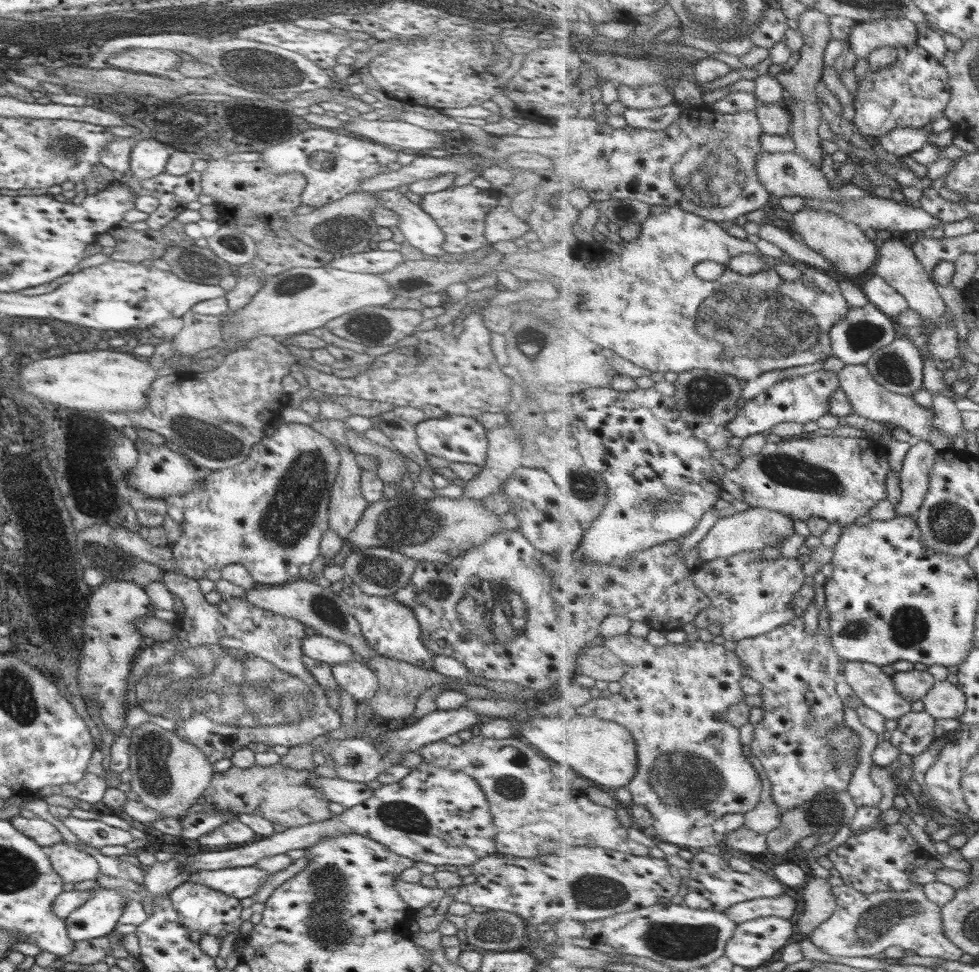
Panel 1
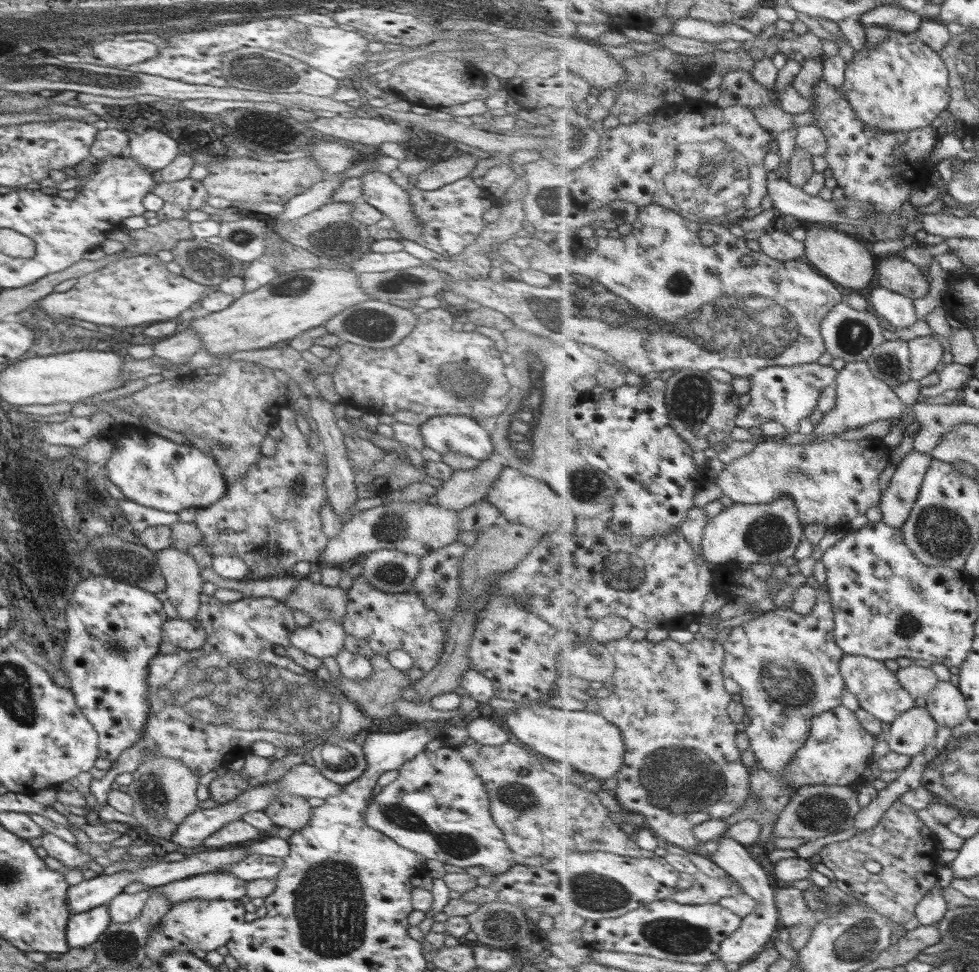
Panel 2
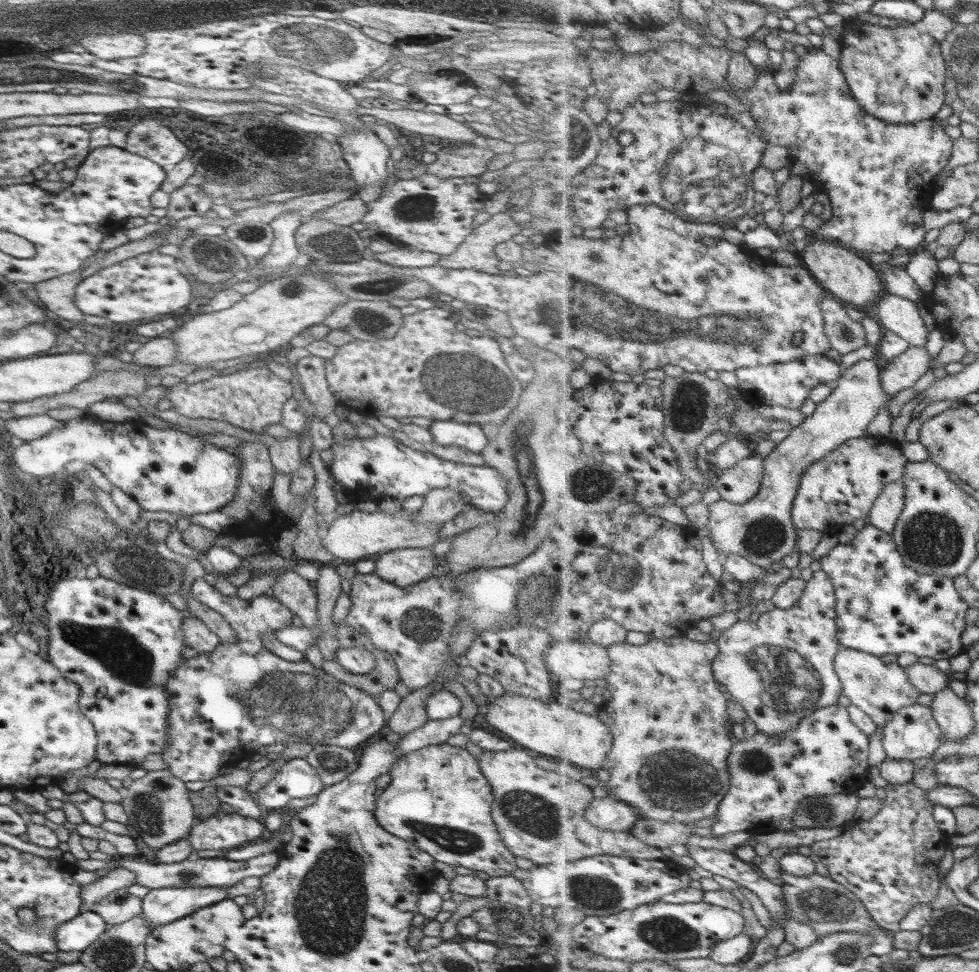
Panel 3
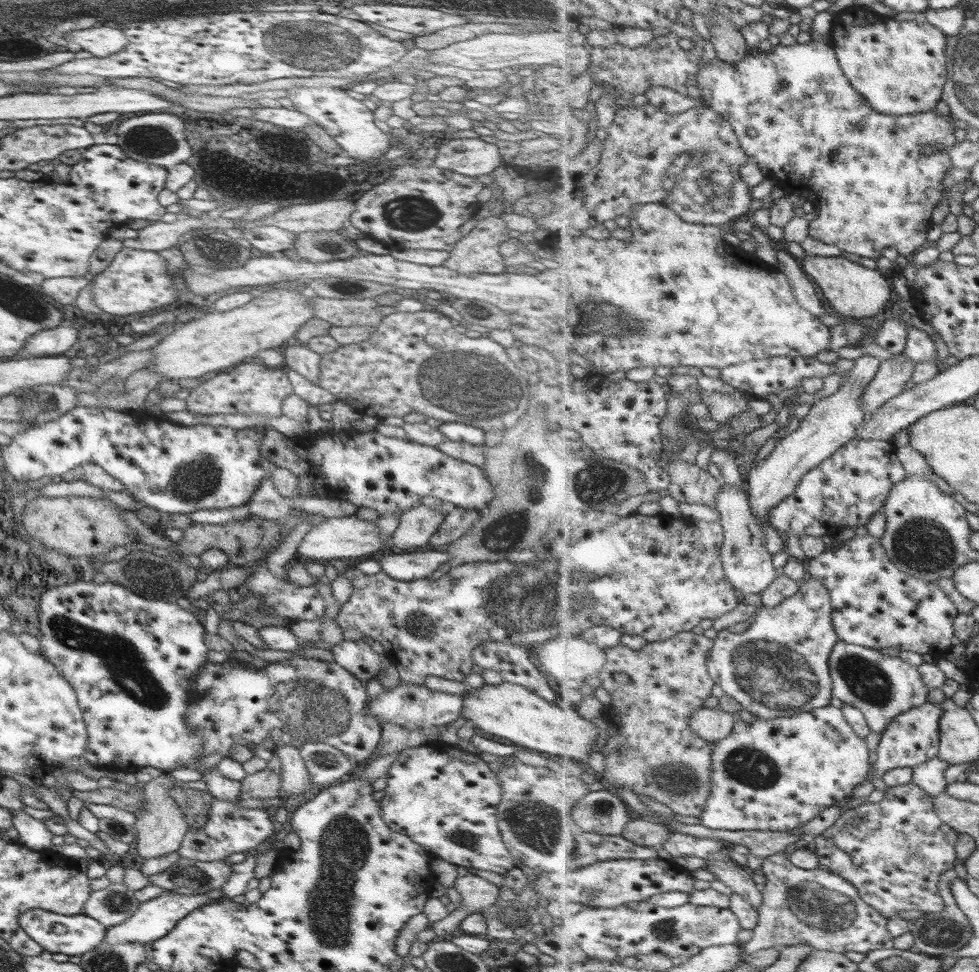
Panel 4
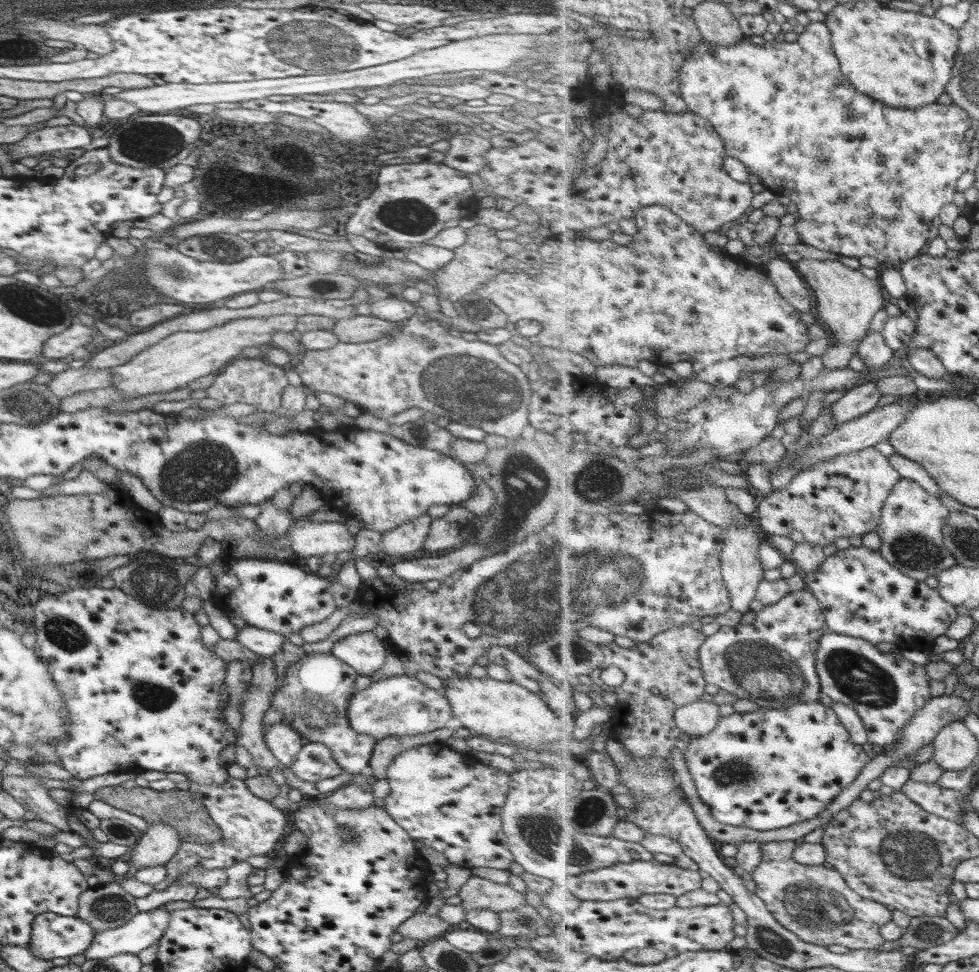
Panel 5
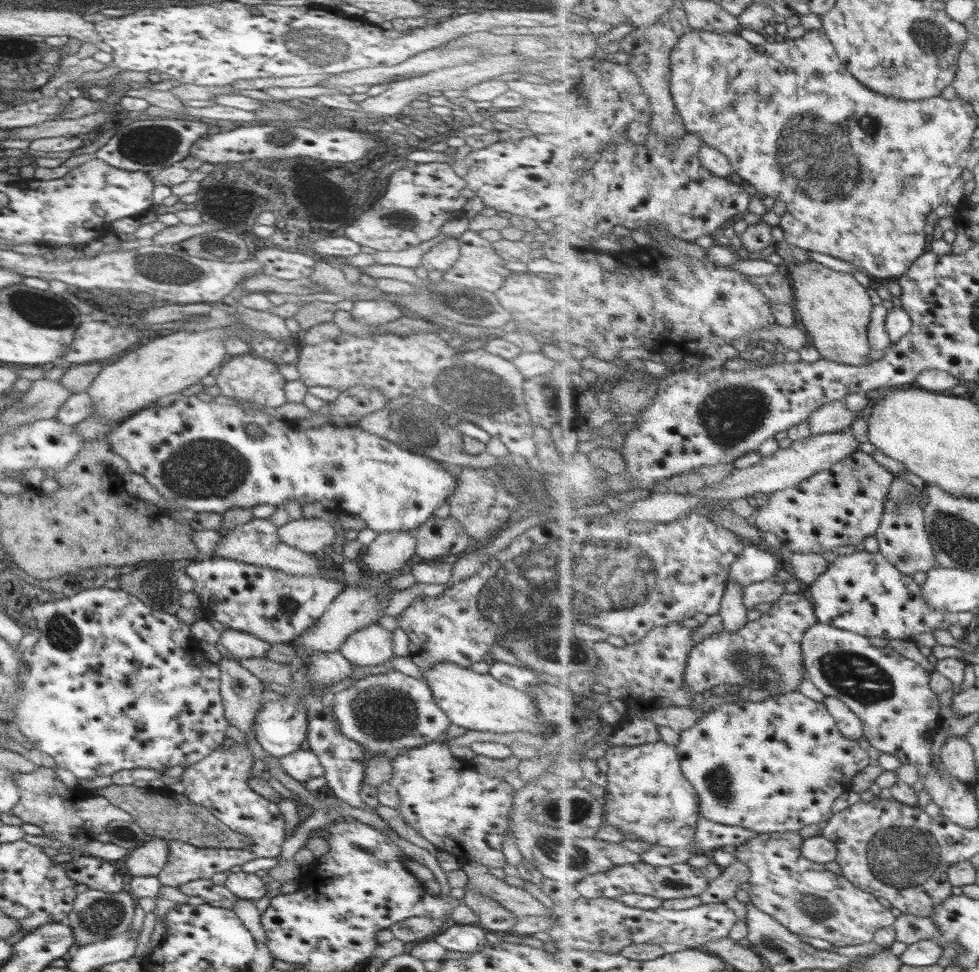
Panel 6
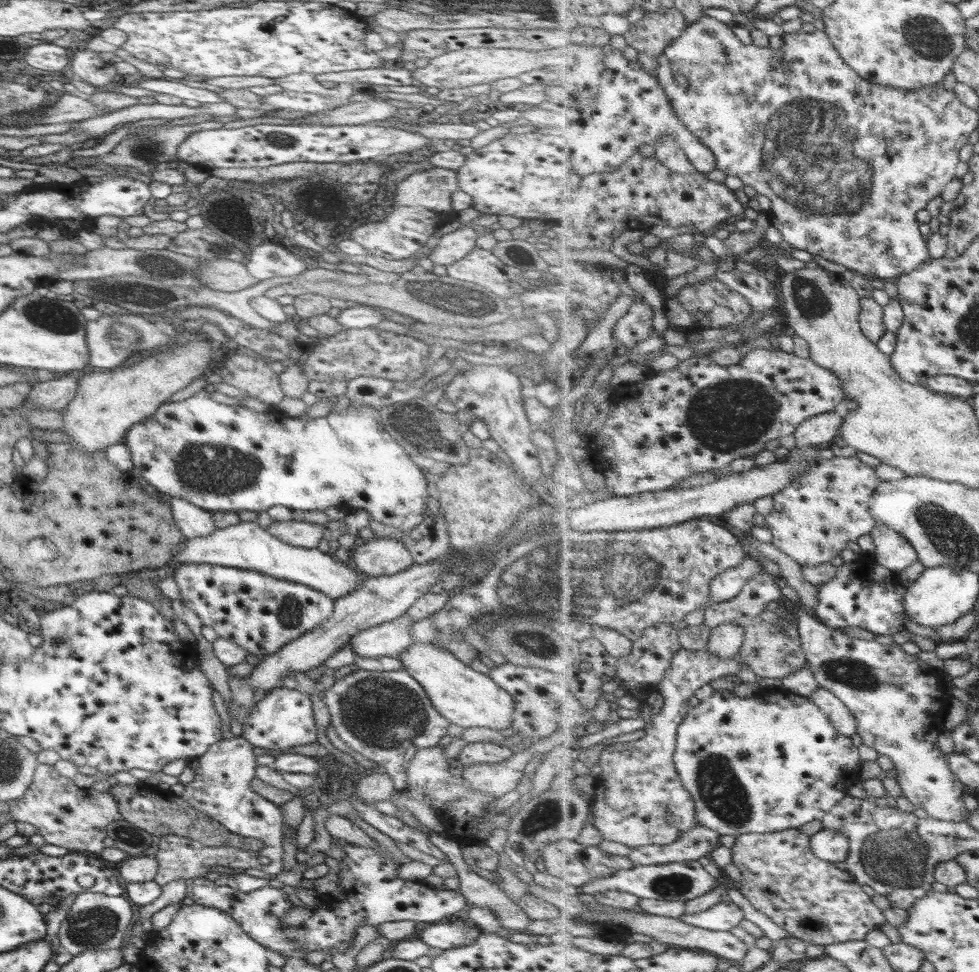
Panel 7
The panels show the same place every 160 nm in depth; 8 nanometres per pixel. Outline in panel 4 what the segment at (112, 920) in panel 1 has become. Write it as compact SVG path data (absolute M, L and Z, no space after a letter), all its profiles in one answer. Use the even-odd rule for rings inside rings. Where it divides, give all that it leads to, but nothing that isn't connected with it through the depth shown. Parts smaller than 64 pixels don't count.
M40 908L22 912L18 916L18 925L32 941L44 948L46 956L56 952L67 956L82 955L103 942L106 933L106 928L90 916L84 914L73 916L58 915Z

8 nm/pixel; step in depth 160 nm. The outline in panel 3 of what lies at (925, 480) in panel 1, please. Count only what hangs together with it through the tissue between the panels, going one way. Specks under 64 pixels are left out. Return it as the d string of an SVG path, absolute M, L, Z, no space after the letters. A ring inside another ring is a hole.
M905 481L890 482L884 488L880 497L874 502L870 512L870 523L883 532L892 533L905 508Z

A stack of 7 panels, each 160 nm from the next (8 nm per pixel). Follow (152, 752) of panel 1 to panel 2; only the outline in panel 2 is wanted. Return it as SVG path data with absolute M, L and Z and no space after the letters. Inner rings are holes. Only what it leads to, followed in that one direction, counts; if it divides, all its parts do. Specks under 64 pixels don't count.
M147 753L131 773L132 782L127 794L133 801L132 817L145 829L149 837L168 838L178 824L197 809L195 787L198 777L183 762L160 758L157 753Z

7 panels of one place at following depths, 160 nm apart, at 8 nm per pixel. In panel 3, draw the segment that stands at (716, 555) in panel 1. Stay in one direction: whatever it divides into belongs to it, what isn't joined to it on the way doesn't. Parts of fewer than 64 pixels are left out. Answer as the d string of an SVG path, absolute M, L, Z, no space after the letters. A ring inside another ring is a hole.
M879 357L861 359L842 369L831 396L816 405L814 413L765 457L764 477L757 496L742 505L722 498L708 505L711 542L720 557L739 554L766 568L789 556L798 546L799 529L792 519L792 510L807 468L823 460L847 440L866 436L871 422L889 401L890 396L882 386Z

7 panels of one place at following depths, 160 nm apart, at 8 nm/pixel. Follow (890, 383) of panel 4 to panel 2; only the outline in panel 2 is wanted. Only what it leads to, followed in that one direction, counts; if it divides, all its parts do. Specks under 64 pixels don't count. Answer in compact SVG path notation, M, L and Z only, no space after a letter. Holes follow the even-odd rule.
M933 335L918 336L908 341L911 351L912 378L923 380L925 376L938 372L943 360L943 346Z

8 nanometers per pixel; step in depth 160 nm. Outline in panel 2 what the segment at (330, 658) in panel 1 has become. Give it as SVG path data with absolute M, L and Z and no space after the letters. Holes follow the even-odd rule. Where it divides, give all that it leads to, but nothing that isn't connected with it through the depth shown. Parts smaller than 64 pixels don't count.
M323 620L310 623L305 628L295 628L289 635L291 647L319 660L334 658L343 648L343 626L335 621Z

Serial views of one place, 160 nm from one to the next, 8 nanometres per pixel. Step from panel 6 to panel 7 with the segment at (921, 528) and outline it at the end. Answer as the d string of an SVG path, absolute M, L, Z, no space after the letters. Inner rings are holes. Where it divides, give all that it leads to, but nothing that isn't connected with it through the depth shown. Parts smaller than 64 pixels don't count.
M876 523L870 532L876 546L873 558L877 564L882 564L893 572L901 572L919 560L916 548L894 528Z

